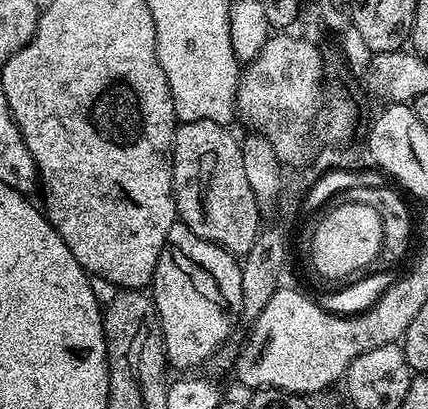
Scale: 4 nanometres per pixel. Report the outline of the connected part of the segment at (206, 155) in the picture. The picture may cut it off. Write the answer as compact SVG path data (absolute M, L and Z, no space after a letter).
M207 120L179 123L175 127L174 161L172 162L174 201L178 207L178 220L186 224L188 230L228 249L234 255L245 256L260 233L260 225L258 226L260 209L252 194L252 186L248 186L239 137L234 137L230 130L227 125Z

